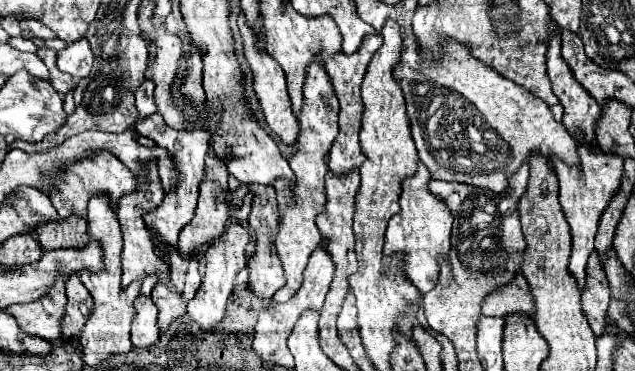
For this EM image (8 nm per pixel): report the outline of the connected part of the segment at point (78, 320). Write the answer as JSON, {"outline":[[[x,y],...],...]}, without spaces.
{"outline":[[[69,273],[67,305],[65,305],[65,313],[61,317],[63,339],[71,339],[71,337],[77,337],[77,333],[81,333],[81,325],[85,325],[91,307],[93,307],[93,301],[89,297],[89,291],[83,287],[79,275]]]}

